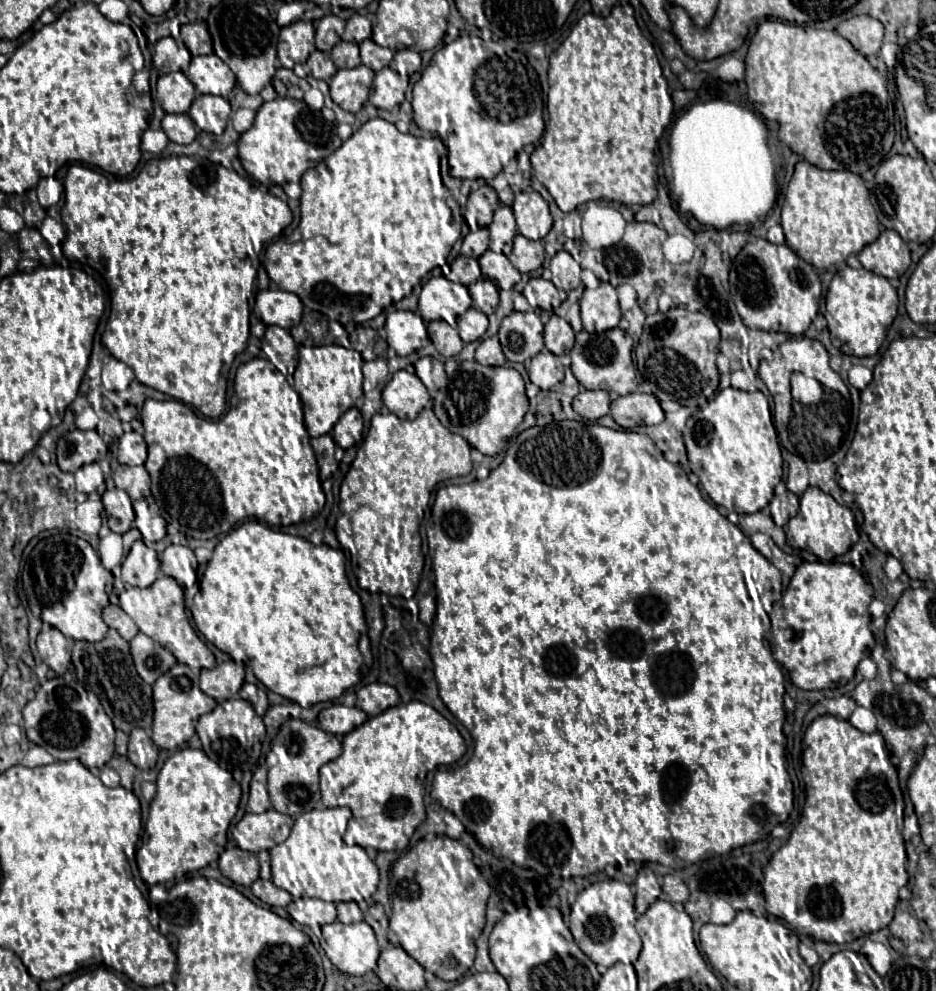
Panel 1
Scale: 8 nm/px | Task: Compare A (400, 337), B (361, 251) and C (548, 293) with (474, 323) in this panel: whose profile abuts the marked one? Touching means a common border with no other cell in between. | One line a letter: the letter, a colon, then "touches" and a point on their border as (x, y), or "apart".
A: apart
B: apart
C: apart

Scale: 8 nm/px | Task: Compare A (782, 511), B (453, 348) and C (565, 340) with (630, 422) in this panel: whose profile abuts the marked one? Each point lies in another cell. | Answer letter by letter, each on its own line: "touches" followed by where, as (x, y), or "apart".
A: apart
B: apart
C: apart

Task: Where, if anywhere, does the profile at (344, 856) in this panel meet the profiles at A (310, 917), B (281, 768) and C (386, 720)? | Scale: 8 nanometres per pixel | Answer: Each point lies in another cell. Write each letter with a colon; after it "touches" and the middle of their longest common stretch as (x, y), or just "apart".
A: touches (310, 897)
B: touches (306, 811)
C: touches (346, 825)

